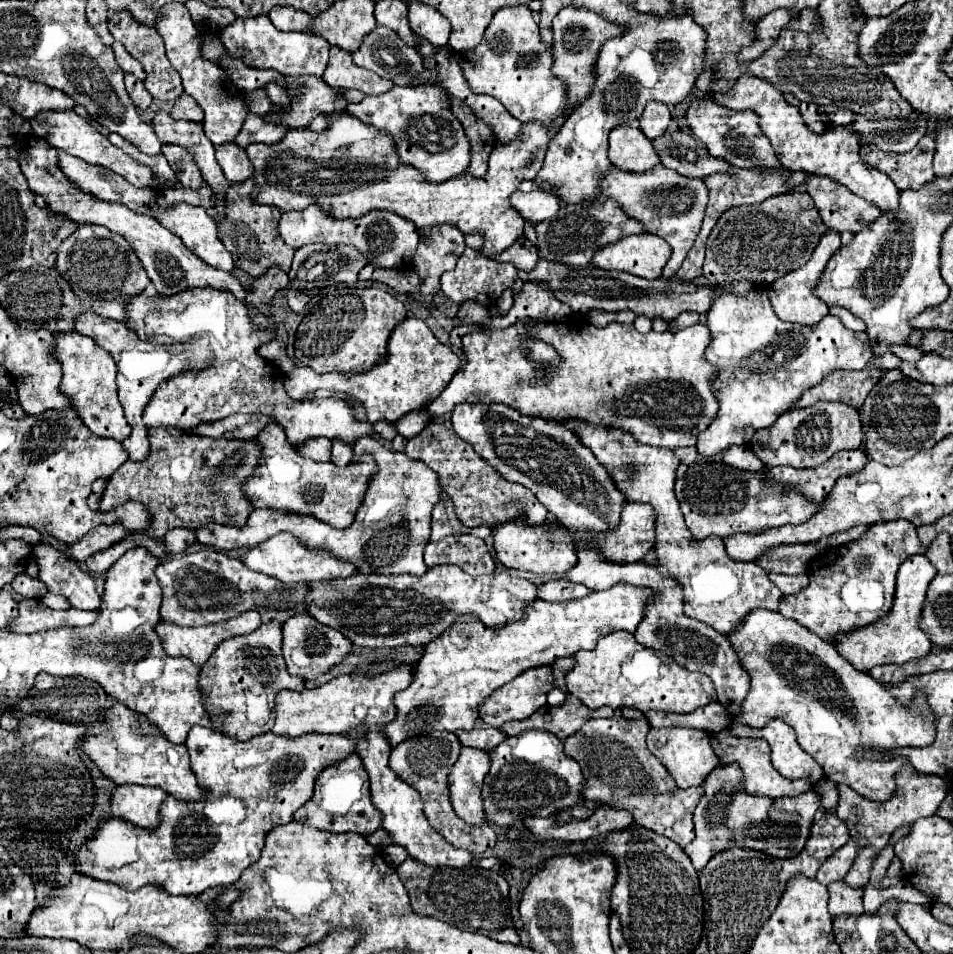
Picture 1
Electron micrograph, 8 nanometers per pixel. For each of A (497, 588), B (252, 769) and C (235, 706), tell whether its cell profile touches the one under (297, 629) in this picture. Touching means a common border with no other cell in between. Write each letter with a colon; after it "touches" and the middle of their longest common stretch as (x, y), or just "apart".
A: touches (329, 626)
B: apart
C: touches (285, 659)

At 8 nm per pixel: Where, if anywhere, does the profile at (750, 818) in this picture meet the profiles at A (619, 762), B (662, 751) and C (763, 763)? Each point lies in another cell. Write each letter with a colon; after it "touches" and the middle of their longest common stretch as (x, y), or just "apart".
A: touches (692, 816)
B: touches (709, 772)
C: touches (743, 781)

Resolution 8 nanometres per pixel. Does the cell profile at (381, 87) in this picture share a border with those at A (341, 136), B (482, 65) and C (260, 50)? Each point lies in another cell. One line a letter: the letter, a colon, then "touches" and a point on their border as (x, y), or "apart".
A: apart
B: apart
C: touches (327, 62)

